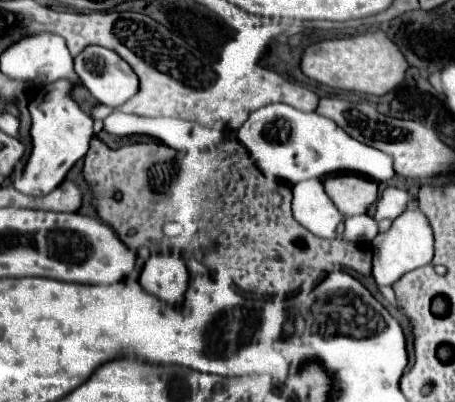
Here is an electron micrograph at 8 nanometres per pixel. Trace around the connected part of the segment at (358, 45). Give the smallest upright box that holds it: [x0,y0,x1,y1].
[301,33,409,95]

